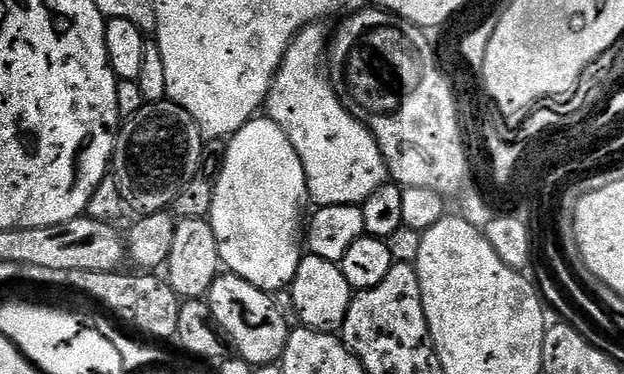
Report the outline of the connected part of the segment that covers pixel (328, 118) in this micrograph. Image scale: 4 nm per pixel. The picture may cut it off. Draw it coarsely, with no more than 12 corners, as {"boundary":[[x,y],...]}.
{"boundary":[[328,31],[290,42],[264,111],[309,202],[361,205],[387,183],[376,137],[324,66]]}

